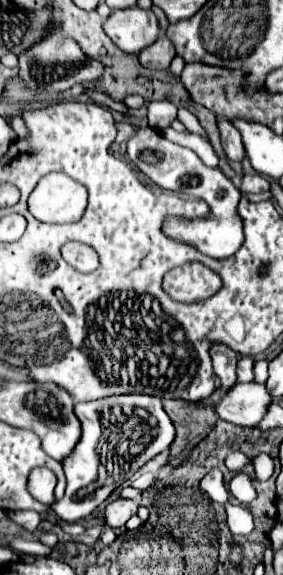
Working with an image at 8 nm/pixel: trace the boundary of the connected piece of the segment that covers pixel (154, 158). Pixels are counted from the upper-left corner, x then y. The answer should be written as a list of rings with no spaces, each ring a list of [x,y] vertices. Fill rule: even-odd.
[[[152,127],[136,129],[136,135],[128,141],[128,157],[146,177],[150,177],[162,189],[184,193],[196,199],[204,199],[210,207],[210,213],[206,217],[196,217],[196,219],[172,217],[172,215],[164,217],[162,231],[168,239],[192,245],[200,253],[214,257],[214,259],[230,257],[240,249],[242,221],[238,221],[236,207],[238,207],[242,193],[232,185],[232,181],[218,167],[216,169],[206,167],[194,151],[168,141],[160,131],[154,131]]]

